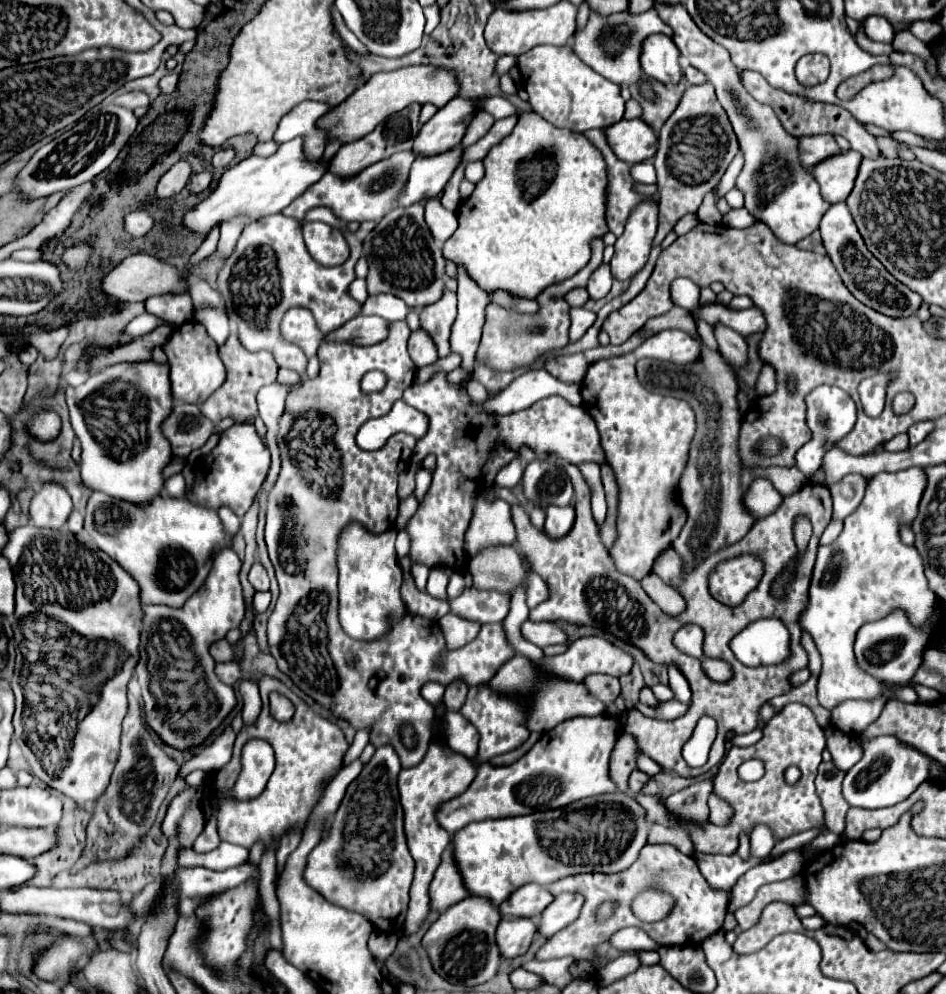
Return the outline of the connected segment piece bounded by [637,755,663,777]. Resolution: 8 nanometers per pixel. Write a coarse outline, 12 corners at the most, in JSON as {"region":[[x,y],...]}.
{"region":[[647,755],[639,757],[639,769],[651,777],[663,771]]}

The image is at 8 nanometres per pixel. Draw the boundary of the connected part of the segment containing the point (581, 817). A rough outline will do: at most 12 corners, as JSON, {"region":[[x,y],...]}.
{"region":[[629,793],[469,823],[469,893],[619,873],[647,843]]}

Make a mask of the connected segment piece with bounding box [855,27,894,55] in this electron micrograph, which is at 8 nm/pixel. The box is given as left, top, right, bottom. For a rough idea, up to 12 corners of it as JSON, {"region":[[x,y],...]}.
{"region":[[863,27],[855,35],[857,43],[871,55],[891,55],[892,44],[873,43],[865,37]]}

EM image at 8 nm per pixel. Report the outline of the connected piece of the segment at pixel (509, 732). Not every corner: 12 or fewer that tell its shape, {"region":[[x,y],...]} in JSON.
{"region":[[487,685],[469,689],[461,713],[481,735],[481,761],[529,737],[525,703]]}

